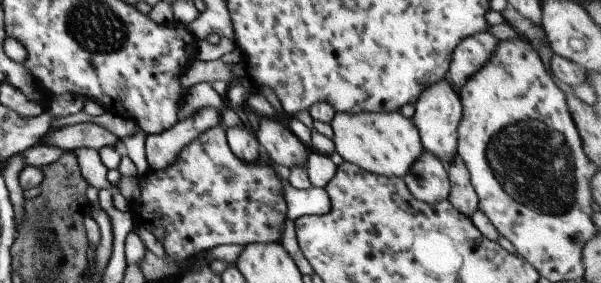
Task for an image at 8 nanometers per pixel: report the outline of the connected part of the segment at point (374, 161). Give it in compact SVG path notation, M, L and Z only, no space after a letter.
M400 110L379 113L338 111L330 123L335 151L344 161L354 163L372 174L403 178L425 150L413 120L404 117Z

